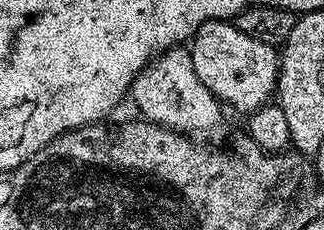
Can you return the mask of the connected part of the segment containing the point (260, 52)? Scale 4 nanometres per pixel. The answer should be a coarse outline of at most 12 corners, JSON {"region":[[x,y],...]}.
{"region":[[232,21],[191,39],[195,76],[242,116],[274,97],[278,51]]}

